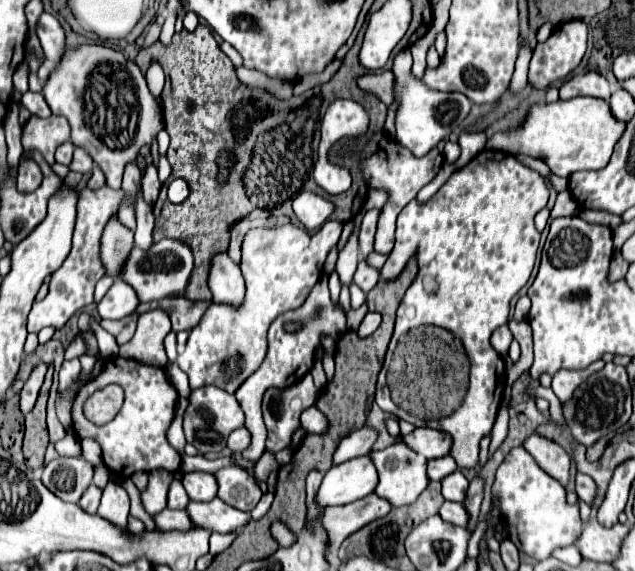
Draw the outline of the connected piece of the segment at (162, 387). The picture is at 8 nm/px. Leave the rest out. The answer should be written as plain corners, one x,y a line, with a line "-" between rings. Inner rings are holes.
115,356
105,362
101,374
91,380
85,388
79,390
75,404
73,404
73,430
75,434
83,438
93,438
99,442
101,452
103,452
103,462
105,466
119,478
129,478
135,472
151,472
157,468
177,472
181,466
181,456
179,452
167,442
165,432
173,420
175,414
175,404
177,404
177,390
171,384
165,366
151,366
143,364
131,358
-
107,384
117,384
125,392
125,402
119,414
105,426
95,426
83,416
83,402
95,392
105,388

